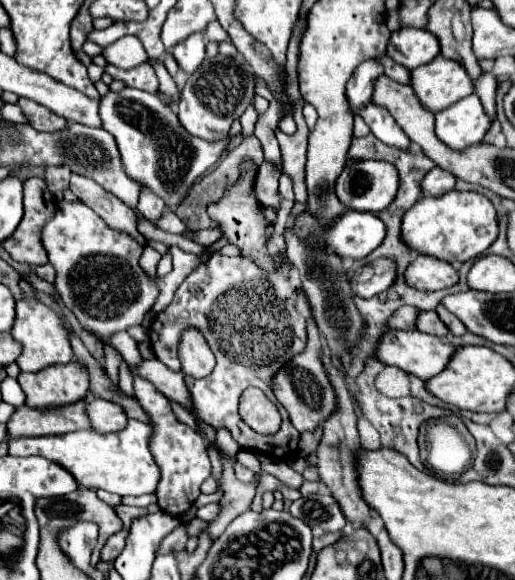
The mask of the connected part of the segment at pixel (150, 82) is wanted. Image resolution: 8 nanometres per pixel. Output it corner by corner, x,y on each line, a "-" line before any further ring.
148,62
132,68
132,70
122,70
122,68
116,68
112,64
106,64
104,68
112,78
118,78
118,80
124,80
126,86
132,86
132,88
138,88
138,90
146,90
150,94
154,94
158,90
158,80
156,80
156,74
152,70
152,66

